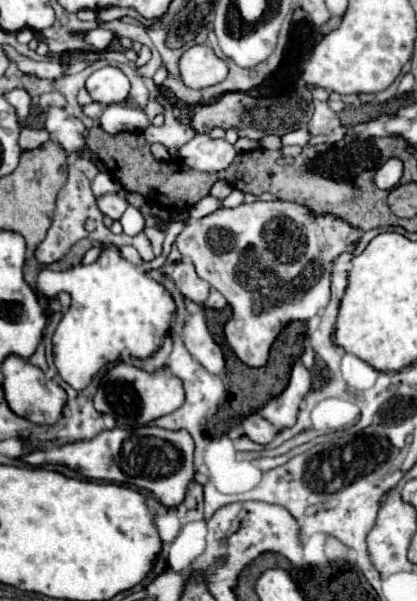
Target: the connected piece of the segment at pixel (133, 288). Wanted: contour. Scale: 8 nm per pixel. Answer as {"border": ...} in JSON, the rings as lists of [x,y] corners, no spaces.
{"border":[[[106,248],[102,250],[100,258],[90,266],[74,266],[66,272],[54,272],[54,270],[42,270],[38,274],[36,292],[44,298],[53,297],[58,292],[68,292],[72,296],[72,304],[64,318],[60,320],[56,334],[54,334],[54,364],[58,368],[58,374],[64,382],[68,382],[76,390],[84,390],[92,378],[100,372],[102,366],[122,360],[124,350],[130,354],[130,358],[150,358],[156,354],[156,350],[162,346],[164,338],[168,336],[172,328],[172,320],[176,316],[176,304],[168,290],[152,280],[146,272],[138,270],[134,264],[124,260],[116,250]]]}

